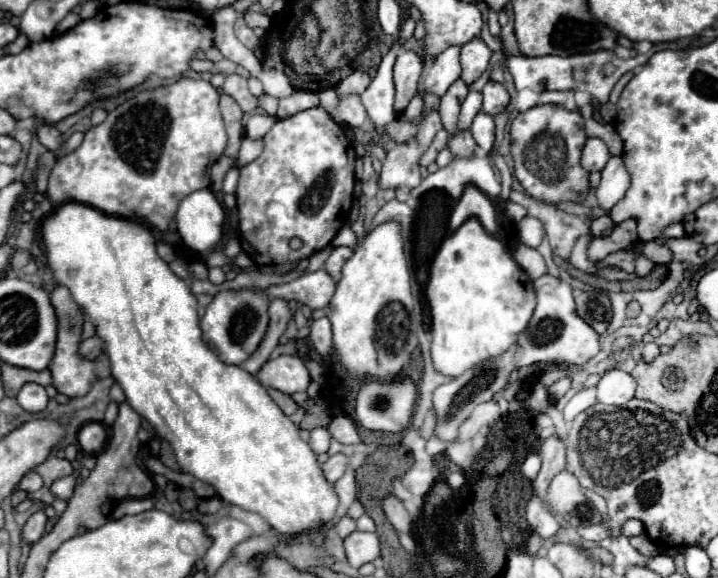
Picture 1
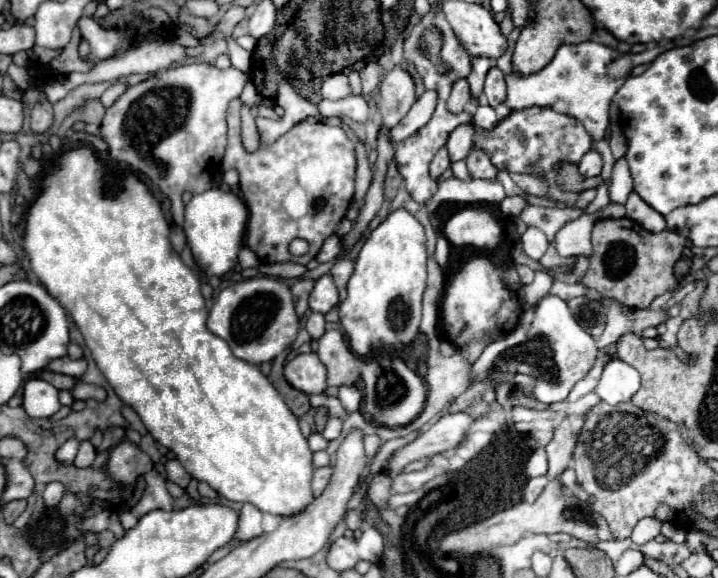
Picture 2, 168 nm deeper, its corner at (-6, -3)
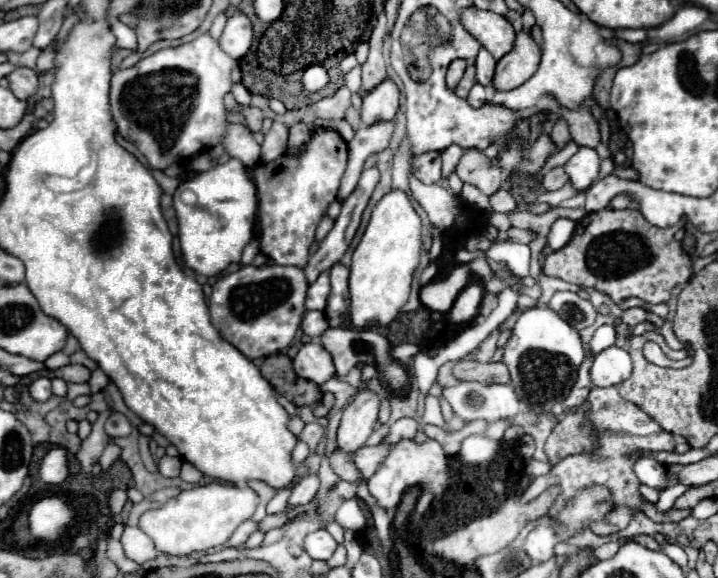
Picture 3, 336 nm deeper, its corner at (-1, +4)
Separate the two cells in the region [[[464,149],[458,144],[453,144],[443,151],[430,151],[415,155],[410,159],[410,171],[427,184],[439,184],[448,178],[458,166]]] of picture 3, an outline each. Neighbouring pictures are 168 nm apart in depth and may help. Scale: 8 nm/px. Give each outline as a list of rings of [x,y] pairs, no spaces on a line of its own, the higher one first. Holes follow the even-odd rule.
[[[458,144],[450,145],[440,152],[442,159],[442,175],[444,180],[448,178],[448,175],[455,171],[455,167],[458,166],[464,152],[464,149]]]
[[[430,151],[415,155],[410,159],[410,171],[427,184],[439,184],[444,181],[442,159],[439,151]]]

